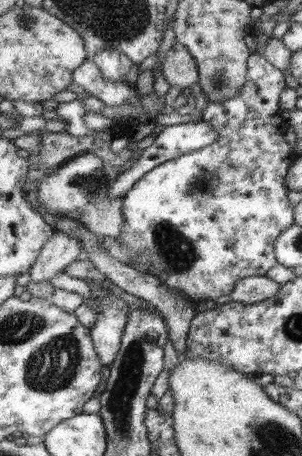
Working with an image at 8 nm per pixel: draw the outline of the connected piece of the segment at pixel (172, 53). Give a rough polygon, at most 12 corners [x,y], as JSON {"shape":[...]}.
{"shape":[[177,41],[161,68],[170,87],[183,90],[198,82],[198,64]]}

